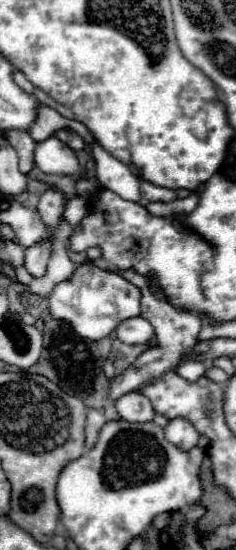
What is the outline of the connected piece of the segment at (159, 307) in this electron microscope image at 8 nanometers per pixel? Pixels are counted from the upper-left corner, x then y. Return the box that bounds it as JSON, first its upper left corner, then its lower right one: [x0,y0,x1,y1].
[109,271,201,399]

